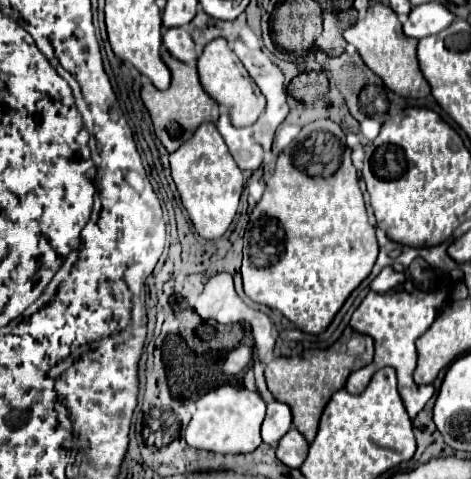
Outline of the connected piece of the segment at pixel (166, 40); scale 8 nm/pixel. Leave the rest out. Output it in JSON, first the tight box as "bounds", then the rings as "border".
{"bounds":[163,28,197,64],"border":[[[167,28],[163,32],[163,46],[185,64],[193,64],[197,60],[195,42],[185,28]]]}

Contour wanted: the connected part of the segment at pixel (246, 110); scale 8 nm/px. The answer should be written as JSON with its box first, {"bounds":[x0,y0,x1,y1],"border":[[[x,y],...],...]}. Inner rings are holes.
{"bounds":[197,38,265,128],"border":[[[217,38],[205,46],[205,50],[201,52],[201,56],[197,60],[197,70],[199,70],[199,80],[205,88],[205,92],[215,102],[227,106],[231,122],[235,126],[239,126],[239,128],[251,126],[265,110],[265,96],[261,94],[257,84],[253,82],[253,78],[247,74],[247,70],[243,70],[241,60],[233,54],[233,50],[229,48],[225,38]]]}

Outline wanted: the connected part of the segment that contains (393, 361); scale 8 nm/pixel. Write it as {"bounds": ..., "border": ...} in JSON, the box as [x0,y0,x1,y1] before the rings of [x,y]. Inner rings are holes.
{"bounds":[345,282,451,418],"border":[[[403,282],[397,288],[391,288],[385,294],[377,294],[377,292],[369,292],[365,296],[365,300],[359,304],[359,308],[353,312],[351,316],[351,328],[367,334],[375,340],[375,358],[369,366],[353,372],[347,378],[345,390],[349,394],[361,394],[371,376],[385,366],[393,366],[397,370],[397,380],[399,380],[399,394],[405,402],[407,414],[411,418],[415,418],[423,406],[429,402],[429,398],[433,396],[433,386],[419,386],[413,382],[413,370],[417,366],[417,348],[415,348],[415,340],[433,324],[437,312],[447,304],[451,296],[449,286],[433,286],[429,290],[419,290],[413,282]]]}

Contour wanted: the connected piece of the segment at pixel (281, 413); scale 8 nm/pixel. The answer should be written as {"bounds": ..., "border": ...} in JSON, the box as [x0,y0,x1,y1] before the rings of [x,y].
{"bounds":[261,400,291,446],"border":[[[277,400],[267,404],[267,414],[261,426],[263,442],[275,446],[285,436],[285,432],[289,432],[289,428],[291,428],[291,408]]]}

